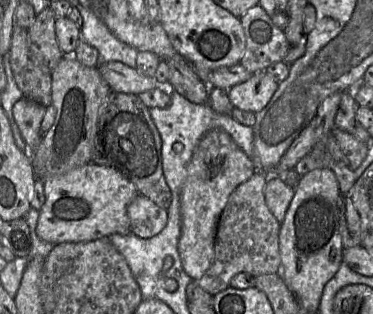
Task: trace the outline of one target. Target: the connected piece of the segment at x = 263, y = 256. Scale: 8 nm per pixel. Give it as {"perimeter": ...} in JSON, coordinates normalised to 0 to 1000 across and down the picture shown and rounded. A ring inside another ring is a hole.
{"perimeter":[[[686,545],[611,627],[582,713],[571,825],[550,873],[525,892],[568,943],[617,914],[619,889],[638,869],[662,869],[676,882],[753,869],[751,710],[710,646],[705,602],[716,573],[708,548]]]}

